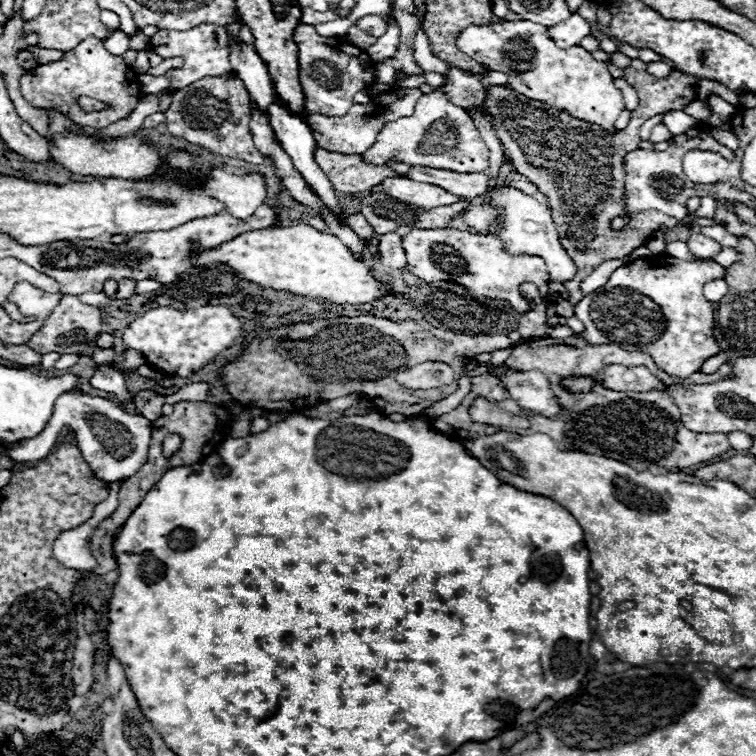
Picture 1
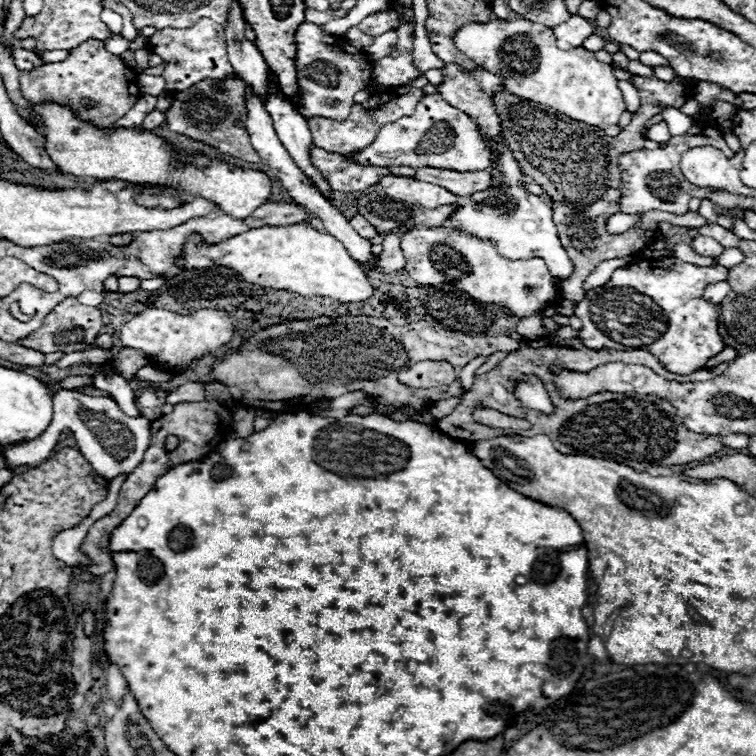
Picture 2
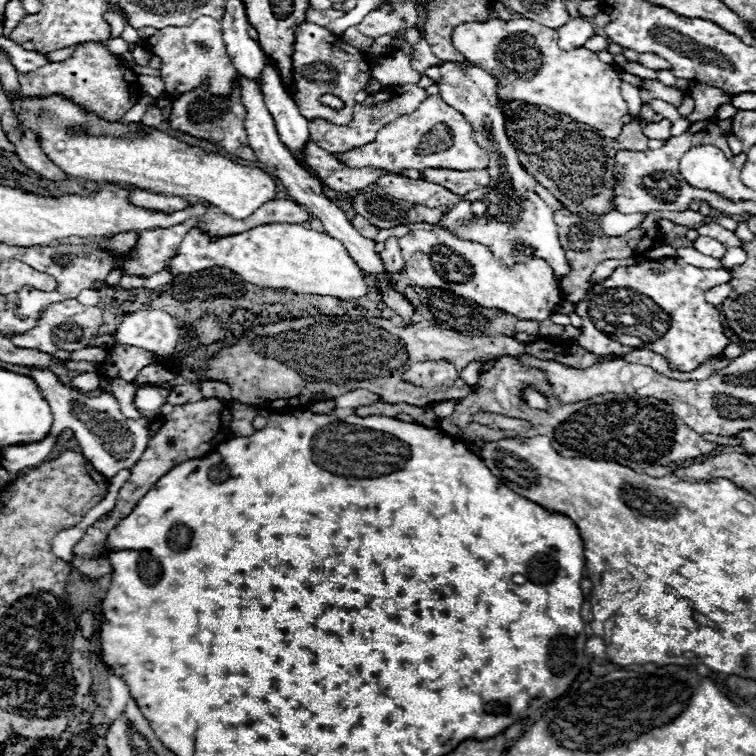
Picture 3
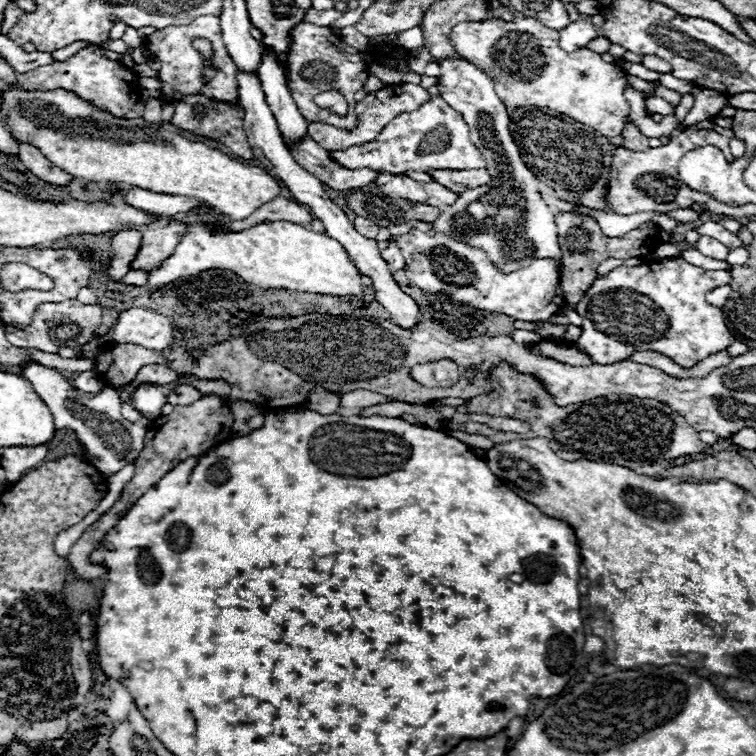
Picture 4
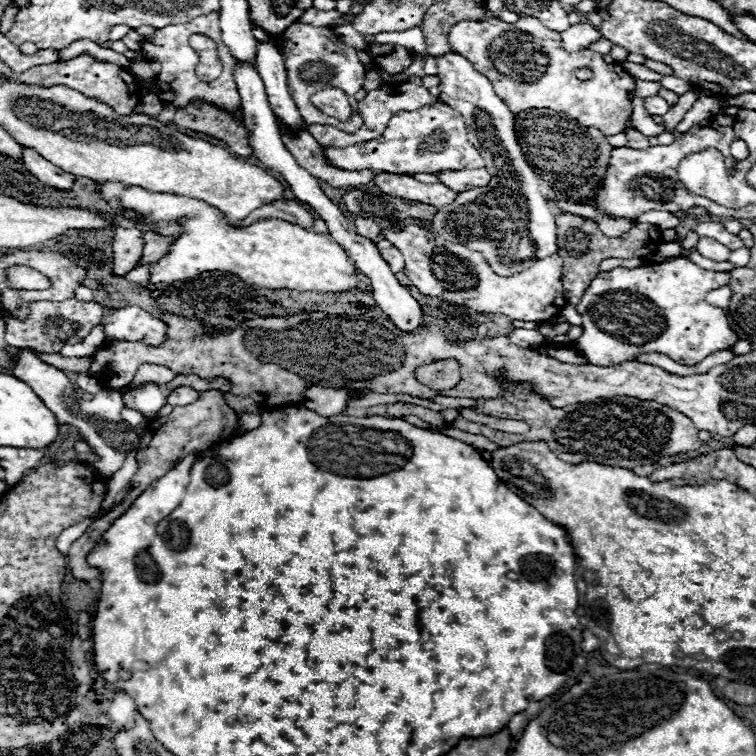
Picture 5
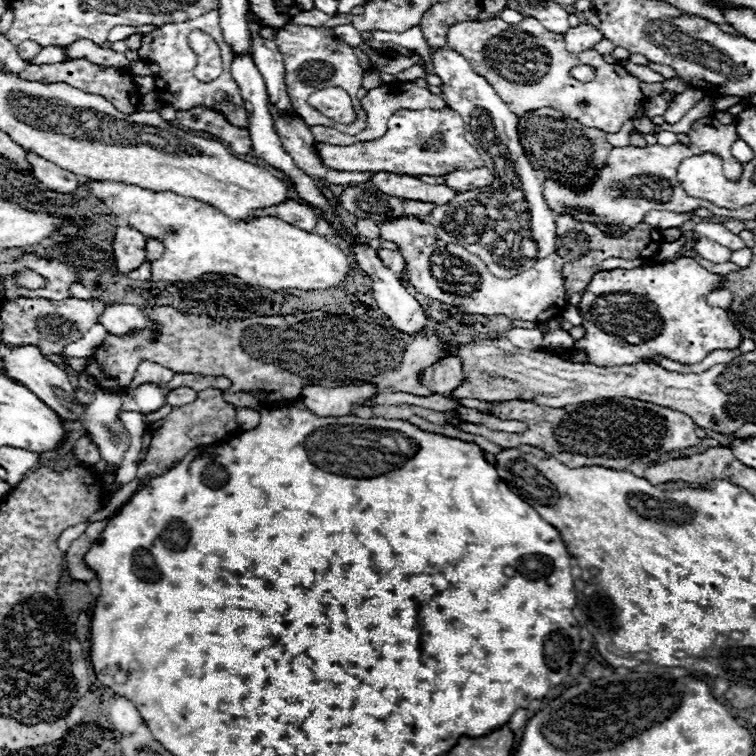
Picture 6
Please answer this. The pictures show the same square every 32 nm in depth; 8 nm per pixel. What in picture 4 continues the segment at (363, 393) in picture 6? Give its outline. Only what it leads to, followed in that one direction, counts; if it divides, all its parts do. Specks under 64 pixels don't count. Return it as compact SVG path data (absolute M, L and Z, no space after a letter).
M314 388L310 394L308 394L308 402L306 402L306 408L308 410L314 410L322 416L330 416L330 414L336 414L340 410L340 400L342 400L342 394L338 392L330 392L330 390L322 390L322 388Z

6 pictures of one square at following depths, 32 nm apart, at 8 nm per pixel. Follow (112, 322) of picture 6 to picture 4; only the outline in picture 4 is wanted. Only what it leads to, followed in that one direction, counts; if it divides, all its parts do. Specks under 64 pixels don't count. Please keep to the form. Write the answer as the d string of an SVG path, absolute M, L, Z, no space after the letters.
M142 308L122 310L106 336L116 342L142 344L144 348L162 350L172 340L172 322L166 314L148 312Z

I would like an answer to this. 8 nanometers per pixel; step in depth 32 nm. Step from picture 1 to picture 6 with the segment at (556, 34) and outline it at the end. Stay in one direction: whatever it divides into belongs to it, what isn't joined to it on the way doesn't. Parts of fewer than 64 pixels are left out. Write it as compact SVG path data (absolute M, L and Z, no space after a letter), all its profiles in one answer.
M580 24L576 28L570 28L564 34L564 42L566 42L568 52L584 52L584 50L590 50L602 38L604 38L602 32L596 26L590 26L590 24Z

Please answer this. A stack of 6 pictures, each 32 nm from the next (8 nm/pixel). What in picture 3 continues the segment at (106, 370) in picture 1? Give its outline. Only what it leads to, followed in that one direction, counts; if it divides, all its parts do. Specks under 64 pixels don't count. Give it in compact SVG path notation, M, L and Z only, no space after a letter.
M100 376L100 388L102 390L112 390L116 394L124 416L128 416L130 420L136 420L136 418L142 416L134 406L136 386L132 386L130 382L124 382L124 380L112 380L112 378L106 378L106 376Z

